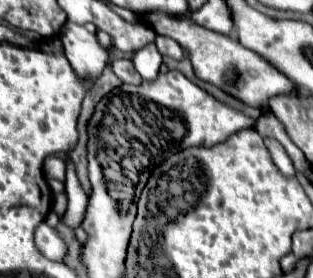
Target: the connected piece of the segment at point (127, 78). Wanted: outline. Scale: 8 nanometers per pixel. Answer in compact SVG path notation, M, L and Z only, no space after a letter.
M118 58L112 62L112 72L124 82L124 84L140 84L142 78L140 74L136 72L134 64L130 58Z

